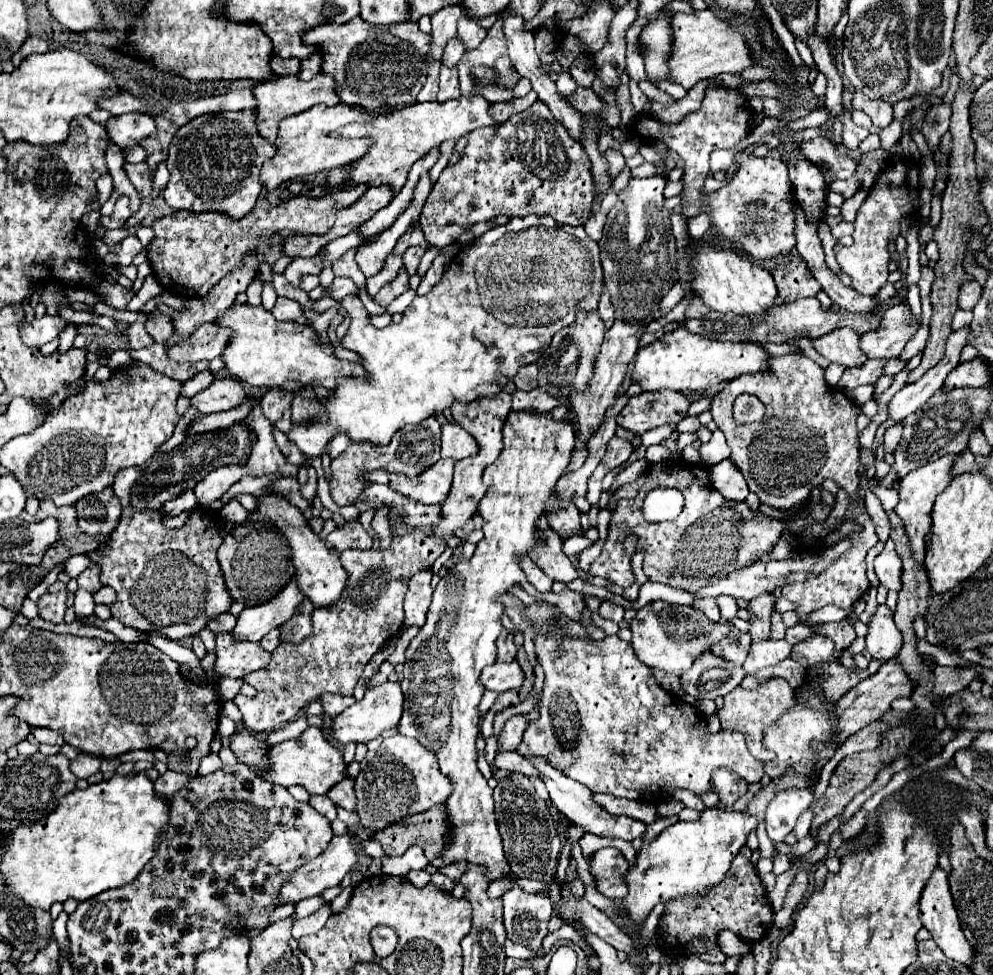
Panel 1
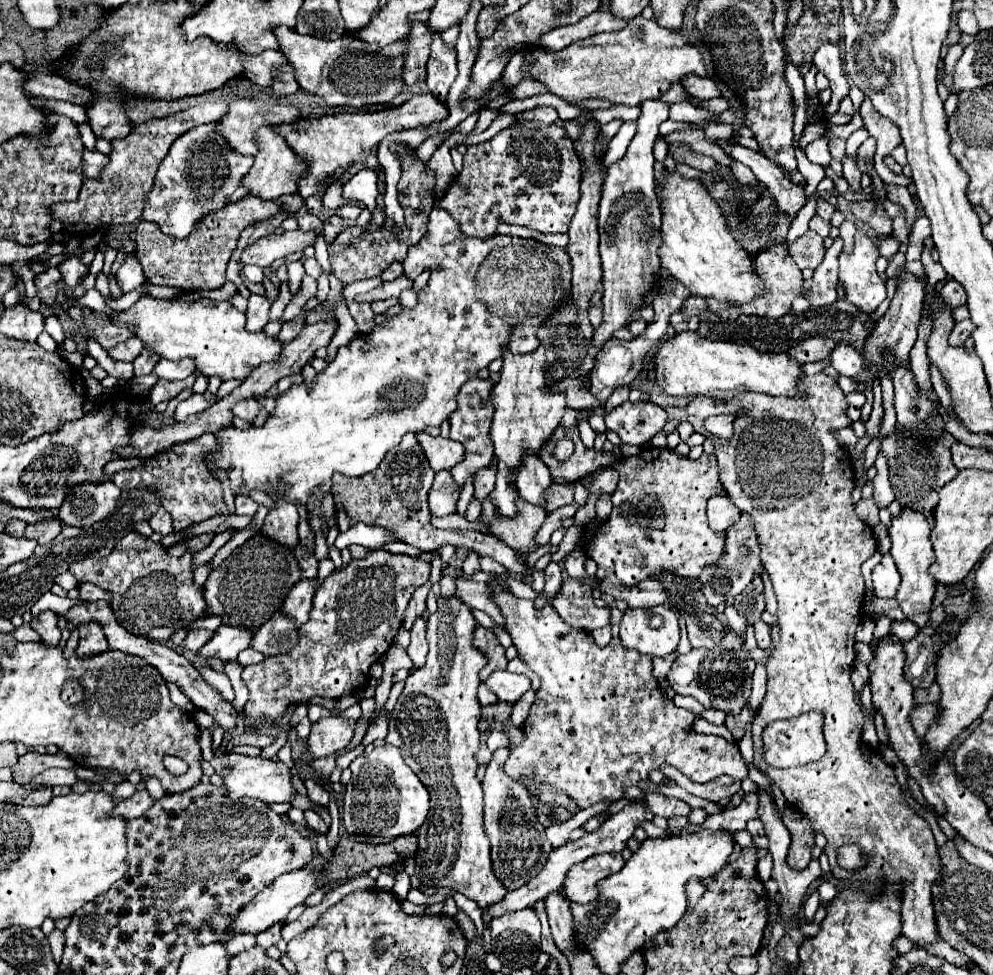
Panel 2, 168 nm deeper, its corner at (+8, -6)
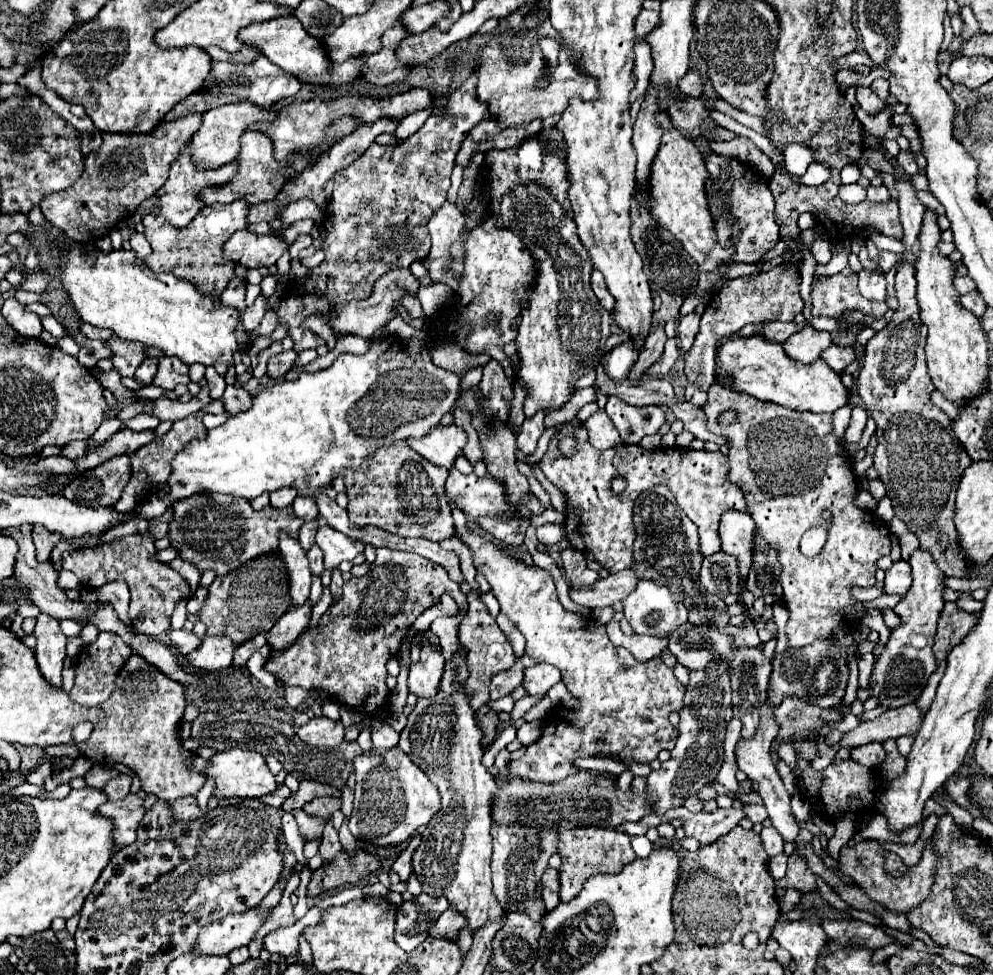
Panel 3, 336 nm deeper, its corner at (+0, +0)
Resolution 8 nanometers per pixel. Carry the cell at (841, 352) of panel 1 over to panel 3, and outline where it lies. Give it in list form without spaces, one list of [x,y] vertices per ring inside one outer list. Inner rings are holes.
[[[813,326],[801,328],[793,336],[789,336],[787,342],[783,342],[785,354],[791,360],[797,360],[801,364],[815,362],[819,358],[819,354],[829,346],[831,346],[831,334],[815,330]]]

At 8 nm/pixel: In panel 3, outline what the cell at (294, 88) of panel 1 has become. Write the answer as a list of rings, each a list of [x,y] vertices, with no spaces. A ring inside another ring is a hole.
[[[251,102],[227,104],[203,112],[203,124],[191,140],[191,162],[197,166],[197,170],[213,170],[227,162],[233,162],[239,150],[239,138],[247,130],[247,126],[255,122],[269,122],[271,118],[275,118],[273,110],[261,110]]]

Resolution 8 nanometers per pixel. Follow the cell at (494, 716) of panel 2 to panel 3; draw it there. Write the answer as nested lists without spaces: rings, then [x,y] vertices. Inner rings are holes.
[[[481,706],[481,708],[477,710],[475,718],[477,718],[479,728],[483,730],[483,748],[487,748],[487,746],[495,740],[495,732],[497,732],[499,716],[497,716],[493,710],[489,710],[487,706]]]

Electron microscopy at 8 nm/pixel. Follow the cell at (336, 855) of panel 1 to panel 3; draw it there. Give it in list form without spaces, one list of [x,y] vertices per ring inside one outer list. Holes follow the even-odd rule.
[[[259,908],[247,910],[245,914],[229,914],[219,922],[201,928],[191,954],[197,956],[223,956],[235,948],[247,946],[253,940],[257,928],[267,920],[269,914],[261,914]]]

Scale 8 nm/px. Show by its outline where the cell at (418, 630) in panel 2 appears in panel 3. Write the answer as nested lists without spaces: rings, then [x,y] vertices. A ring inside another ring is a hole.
[[[431,642],[421,644],[421,660],[417,664],[411,664],[409,672],[409,694],[415,694],[417,698],[431,698],[439,692],[445,660],[437,646],[433,648]]]

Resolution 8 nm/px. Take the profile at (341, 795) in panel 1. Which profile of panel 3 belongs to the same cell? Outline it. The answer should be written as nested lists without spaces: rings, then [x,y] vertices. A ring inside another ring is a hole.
[[[303,780],[299,784],[299,790],[297,792],[291,792],[291,796],[283,802],[283,808],[287,812],[291,812],[293,808],[301,808],[305,806],[307,802],[311,802],[313,798],[319,798],[319,796],[333,796],[335,792],[329,790],[329,786],[325,784],[319,784],[319,782],[313,782],[313,780]]]

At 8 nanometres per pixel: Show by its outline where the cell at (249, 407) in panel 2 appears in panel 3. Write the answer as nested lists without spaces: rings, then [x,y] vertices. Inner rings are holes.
[[[227,386],[225,394],[221,398],[225,412],[229,414],[237,414],[237,412],[245,412],[251,406],[251,396],[247,394],[247,390],[237,388],[237,386]]]

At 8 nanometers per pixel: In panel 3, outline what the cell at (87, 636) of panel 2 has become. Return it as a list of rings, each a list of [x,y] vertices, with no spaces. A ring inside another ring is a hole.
[[[101,632],[97,642],[83,646],[83,650],[75,656],[75,686],[69,692],[69,698],[81,706],[103,704],[115,690],[115,680],[131,654],[131,646],[125,644],[115,632]]]

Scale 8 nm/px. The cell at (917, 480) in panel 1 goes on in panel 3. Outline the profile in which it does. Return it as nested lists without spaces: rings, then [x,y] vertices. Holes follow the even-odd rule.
[[[925,550],[913,552],[909,564],[913,568],[913,586],[909,594],[905,594],[905,598],[893,608],[895,614],[901,618],[901,624],[893,628],[891,638],[883,652],[879,654],[869,678],[871,696],[877,698],[879,706],[883,708],[899,708],[909,702],[915,702],[921,696],[923,688],[927,686],[929,676],[937,670],[931,646],[937,632],[937,618],[945,604],[941,598],[943,594],[941,578],[945,578],[945,574],[937,570],[933,558],[929,558],[929,552]]]

